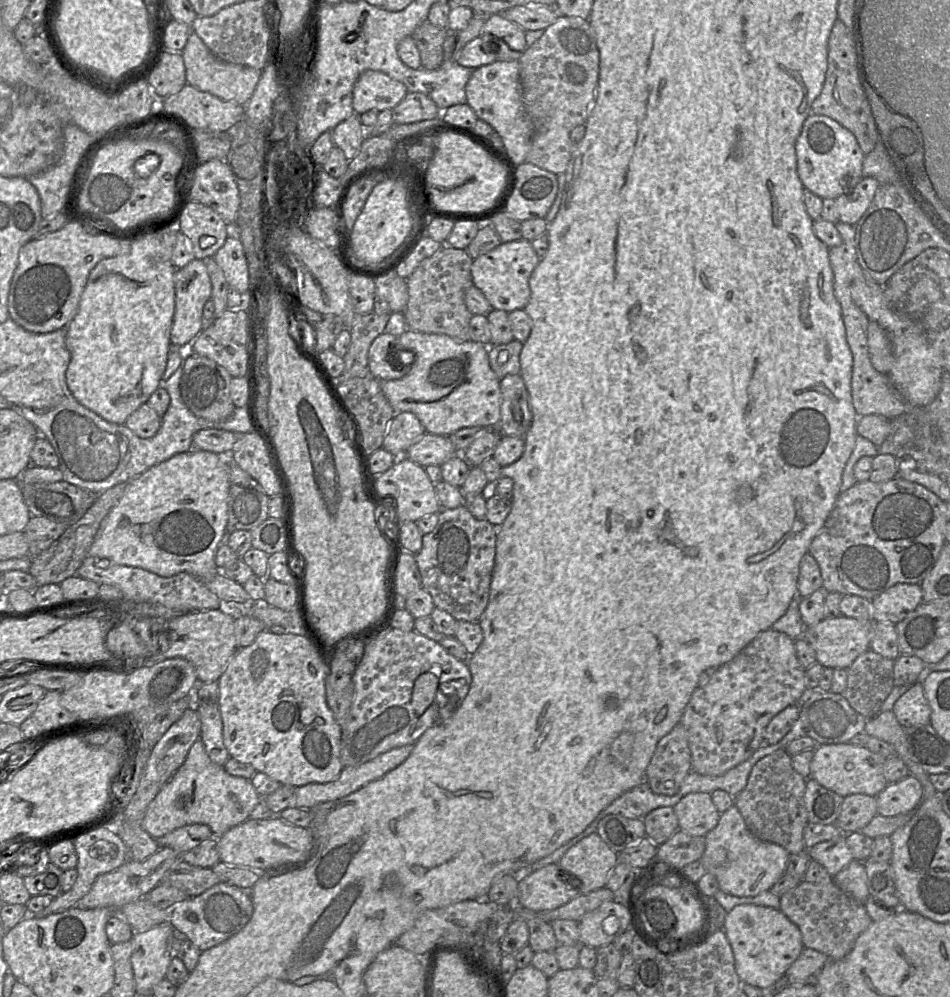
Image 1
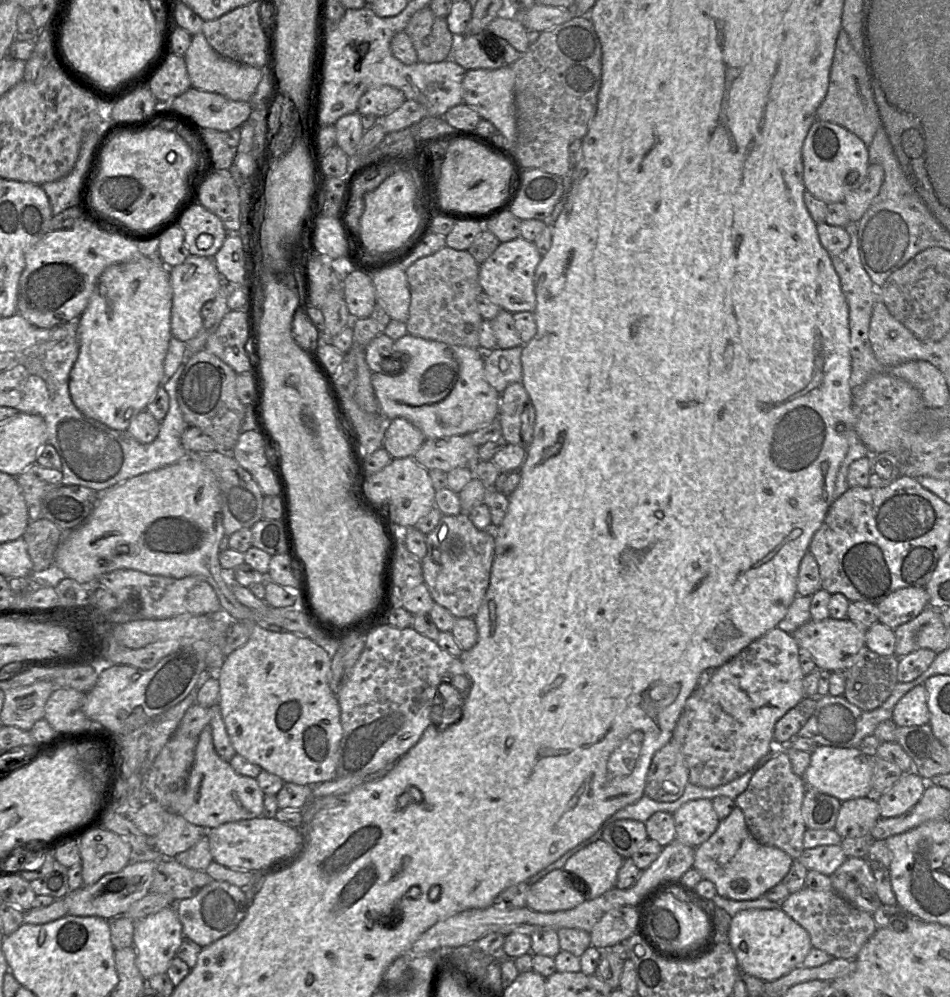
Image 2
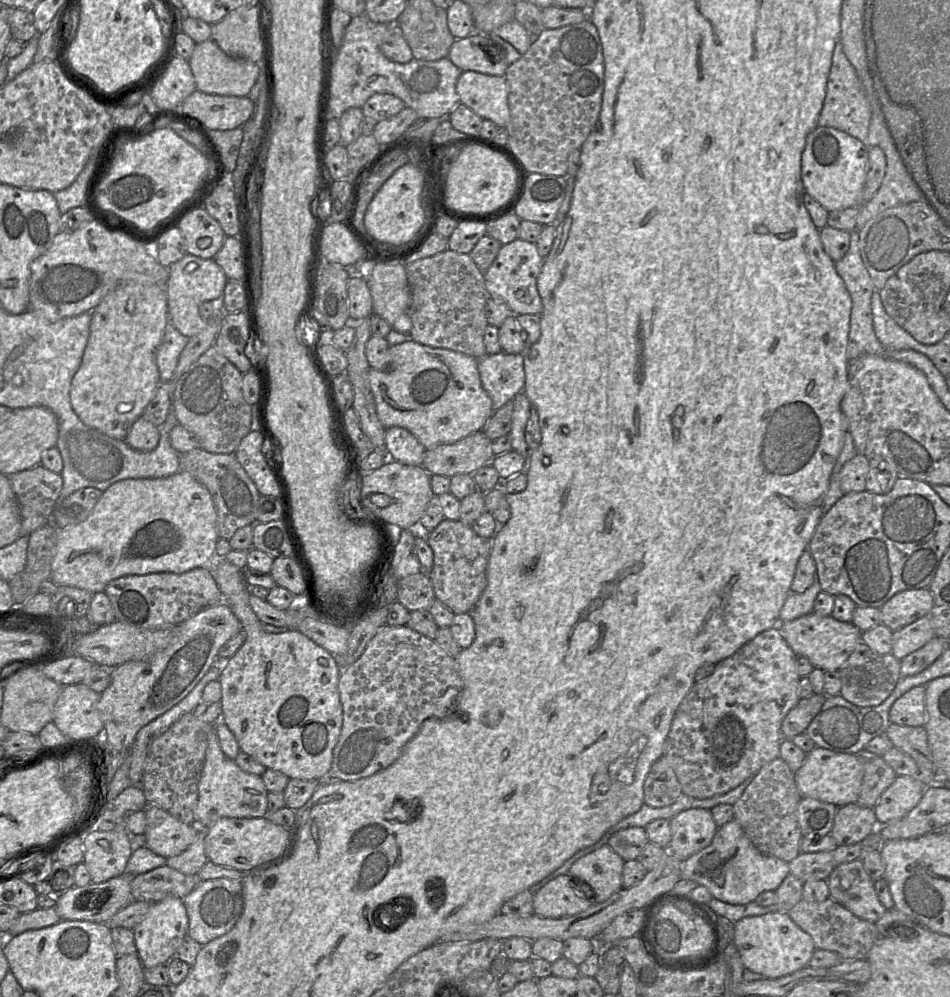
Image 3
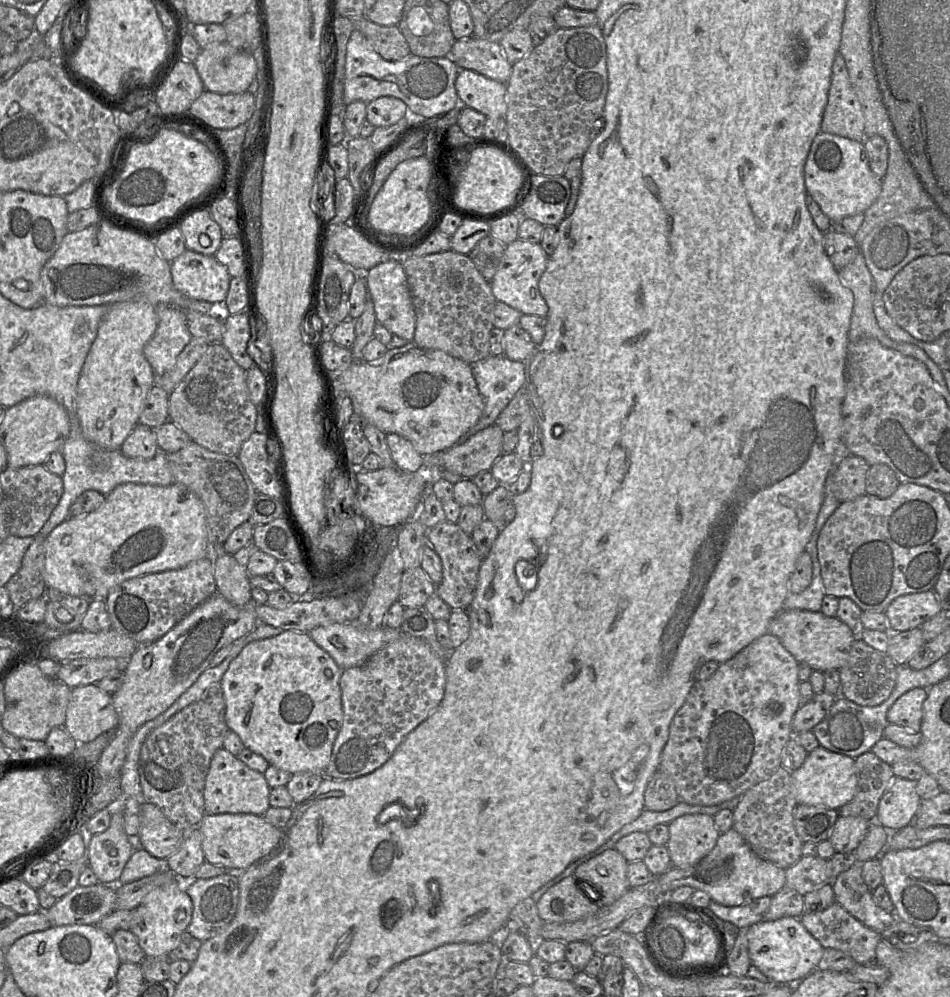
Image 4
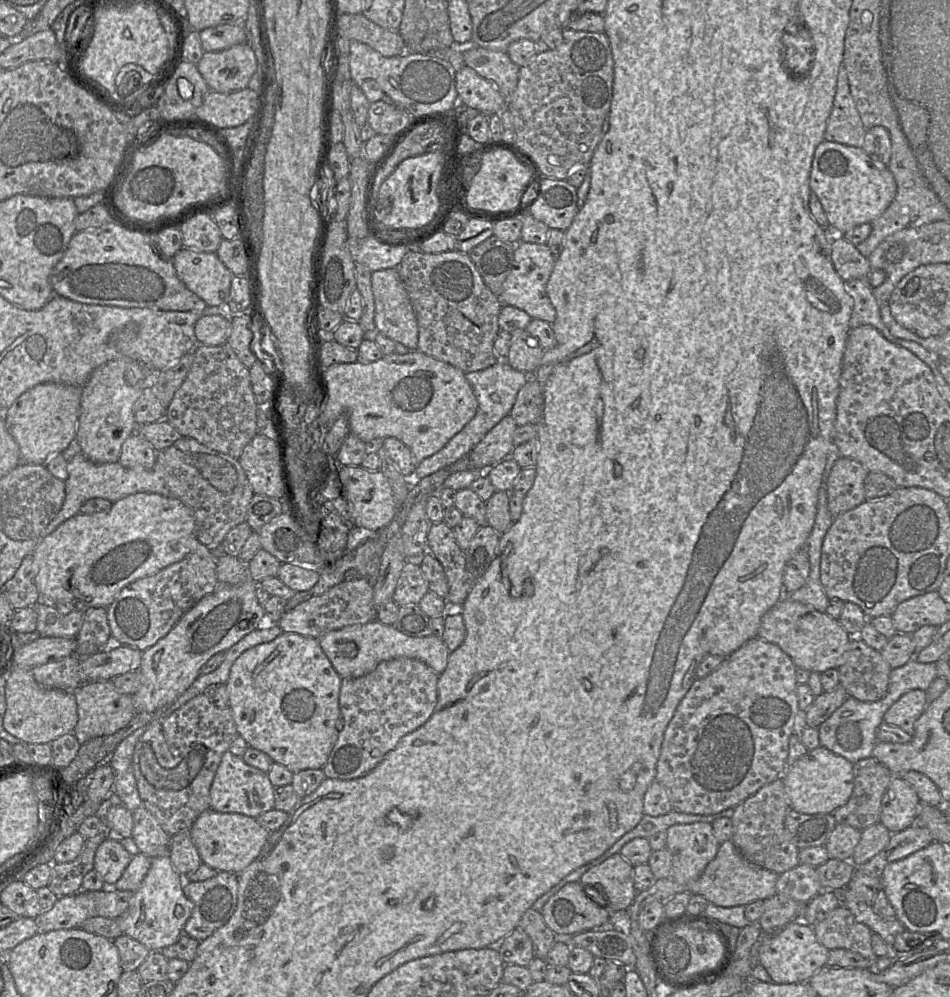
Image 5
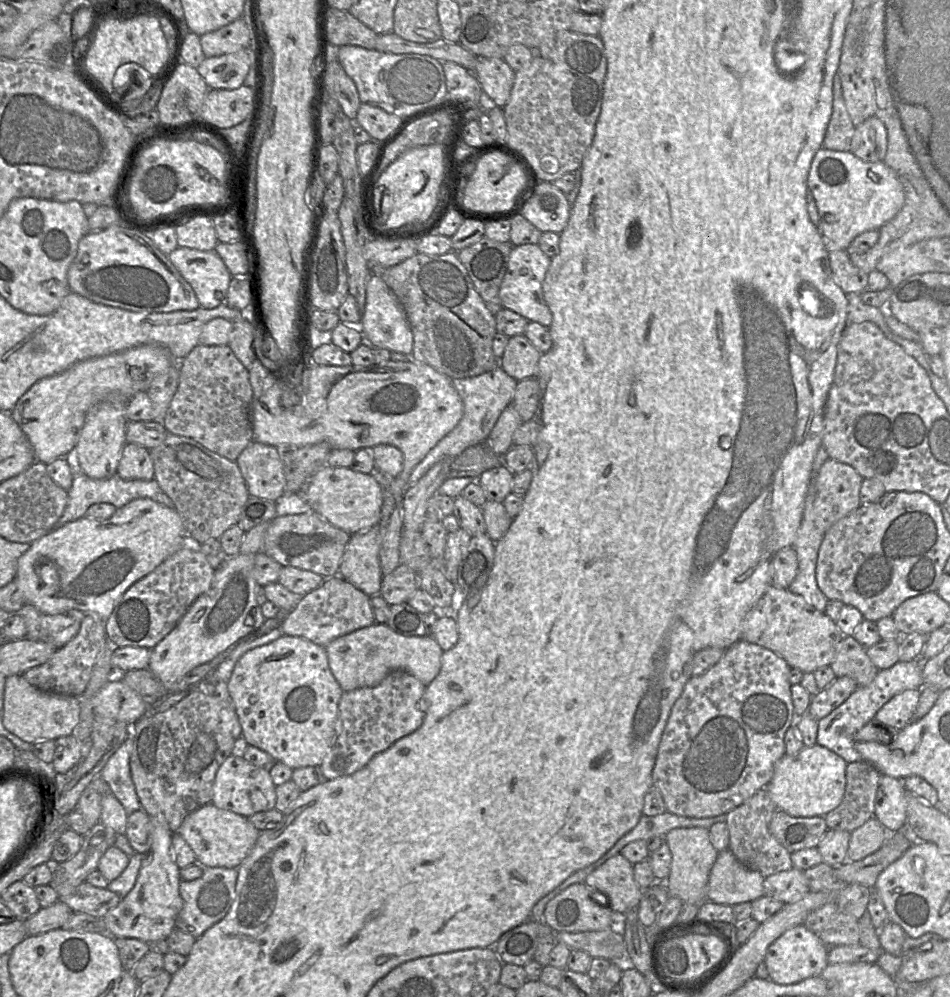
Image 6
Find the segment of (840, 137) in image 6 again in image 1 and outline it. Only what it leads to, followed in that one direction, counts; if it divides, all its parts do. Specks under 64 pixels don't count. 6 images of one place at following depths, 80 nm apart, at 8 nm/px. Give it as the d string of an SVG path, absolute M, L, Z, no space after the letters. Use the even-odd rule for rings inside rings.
M839 19L834 22L830 32L825 80L820 94L812 103L811 112L828 116L853 133L865 156L872 152L880 141L871 106L861 83L855 29L848 28Z

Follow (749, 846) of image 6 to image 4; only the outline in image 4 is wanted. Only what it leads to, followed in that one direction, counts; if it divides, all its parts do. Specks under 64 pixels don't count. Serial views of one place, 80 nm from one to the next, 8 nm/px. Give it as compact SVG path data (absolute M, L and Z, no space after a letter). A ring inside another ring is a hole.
M780 766L770 778L749 788L733 810L732 828L757 856L783 869L791 867L802 857L803 842L794 826L797 801L793 793L791 773Z

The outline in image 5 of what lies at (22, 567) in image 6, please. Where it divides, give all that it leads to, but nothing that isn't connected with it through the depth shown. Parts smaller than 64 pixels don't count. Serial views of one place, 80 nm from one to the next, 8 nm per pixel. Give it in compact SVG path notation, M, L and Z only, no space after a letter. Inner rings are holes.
M136 493L114 502L107 512L78 513L39 540L32 552L34 575L40 600L52 604L73 603L77 609L82 611L90 607L107 609L125 586L181 561L194 549L196 543L199 541L195 536L192 510L171 496Z

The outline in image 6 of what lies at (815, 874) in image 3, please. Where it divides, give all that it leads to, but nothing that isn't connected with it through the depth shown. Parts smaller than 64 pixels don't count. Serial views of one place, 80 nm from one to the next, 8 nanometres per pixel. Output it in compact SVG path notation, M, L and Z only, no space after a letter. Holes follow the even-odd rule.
M792 867L790 870L765 877L764 895L771 896L785 904L801 900L810 891L804 871Z

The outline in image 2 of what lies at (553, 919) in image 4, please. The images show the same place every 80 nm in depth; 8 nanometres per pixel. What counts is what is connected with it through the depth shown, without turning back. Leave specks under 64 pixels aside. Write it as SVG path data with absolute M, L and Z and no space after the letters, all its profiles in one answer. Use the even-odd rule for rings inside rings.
M555 869L548 873L546 876L544 876L542 879L540 879L538 882L534 883L529 888L526 898L526 907L535 912L553 913L558 911L570 910L582 904L586 900L585 896L583 896L584 887L583 890L581 891L582 894L579 893L578 889L577 890L573 889L570 875L575 874L569 874L563 869Z

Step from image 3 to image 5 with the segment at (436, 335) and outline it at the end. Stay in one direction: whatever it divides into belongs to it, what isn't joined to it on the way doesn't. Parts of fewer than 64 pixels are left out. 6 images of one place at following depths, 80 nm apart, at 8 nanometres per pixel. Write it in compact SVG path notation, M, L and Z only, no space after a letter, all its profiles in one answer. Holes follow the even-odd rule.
M412 247L401 260L398 273L408 293L417 319L417 350L448 363L464 373L483 370L499 359L494 352L493 341L500 330L498 315L502 303L485 285L468 253L457 250L424 253Z

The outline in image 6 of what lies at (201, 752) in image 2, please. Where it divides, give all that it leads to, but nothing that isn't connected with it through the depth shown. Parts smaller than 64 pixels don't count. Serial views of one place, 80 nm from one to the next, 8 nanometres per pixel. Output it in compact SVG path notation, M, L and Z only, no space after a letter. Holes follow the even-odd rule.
M231 754L219 767L212 788L212 803L221 809L232 811L244 817L250 817L261 811L275 808L276 785L269 771L253 765L244 757Z

